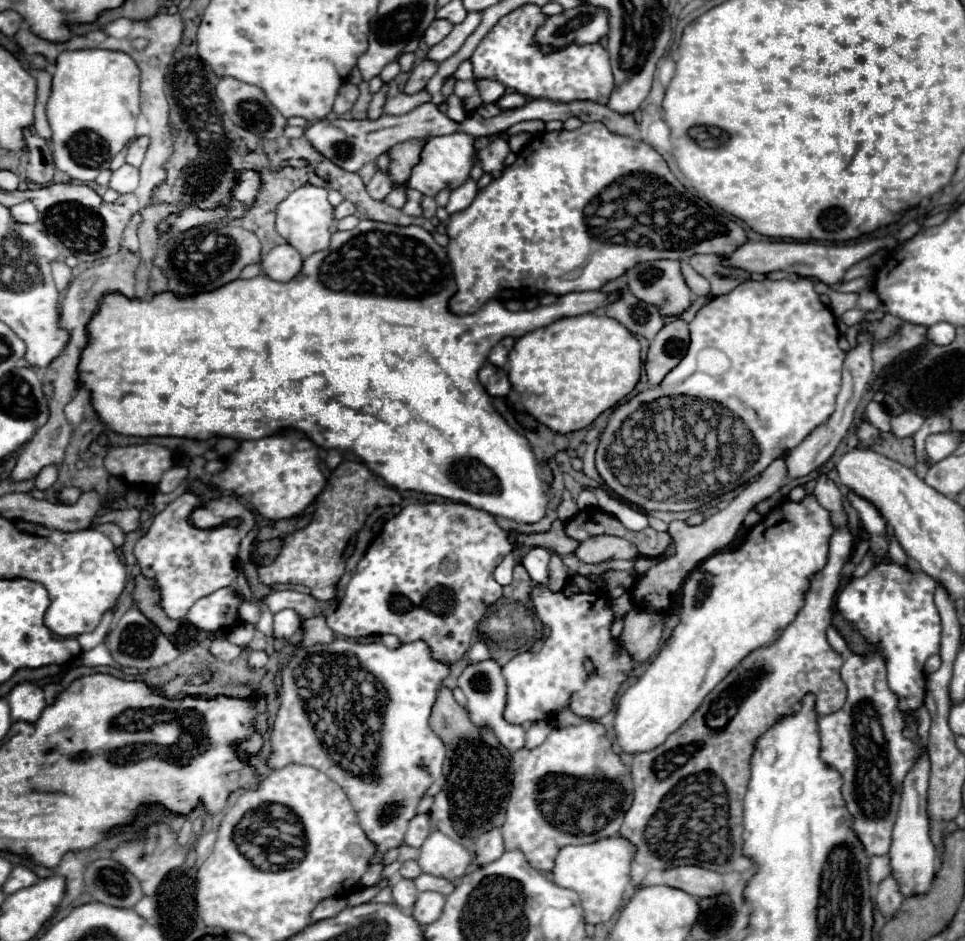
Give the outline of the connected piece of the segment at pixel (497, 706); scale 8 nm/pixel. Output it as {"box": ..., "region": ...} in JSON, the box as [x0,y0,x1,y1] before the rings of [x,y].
{"box":[458,660,526,752],"region":[[[484,660],[480,664],[468,666],[458,678],[458,688],[468,698],[468,714],[470,714],[474,724],[490,726],[494,730],[496,738],[502,742],[502,746],[506,746],[510,752],[524,748],[524,740],[526,740],[524,728],[508,724],[502,718],[502,712],[504,712],[504,706],[506,706],[506,682],[504,682],[504,676],[502,676],[502,668],[494,660]]]}

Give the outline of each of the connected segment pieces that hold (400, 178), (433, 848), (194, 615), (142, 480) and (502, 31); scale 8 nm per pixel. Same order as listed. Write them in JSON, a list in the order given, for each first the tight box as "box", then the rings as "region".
[{"box":[386,138,426,190],"region":[[[412,138],[406,142],[398,142],[390,150],[386,150],[386,154],[390,156],[390,164],[386,166],[386,174],[388,174],[390,182],[394,184],[394,188],[398,188],[398,190],[406,188],[412,168],[420,162],[422,146],[426,146],[424,138]]]},{"box":[418,830,472,882],"region":[[[434,830],[426,838],[418,856],[418,864],[422,872],[432,876],[442,876],[450,882],[462,878],[470,862],[472,862],[470,852],[462,848],[462,844],[454,842],[450,836],[442,834],[440,830]]]},{"box":[188,588,242,630],"region":[[[220,588],[214,594],[200,598],[188,612],[188,620],[200,630],[226,630],[242,622],[238,606],[242,604],[240,592],[234,594],[234,588]]]},{"box":[104,444,174,486],"region":[[[158,444],[112,446],[104,458],[110,474],[124,478],[132,486],[156,486],[162,474],[174,466],[172,450]]]},{"box":[470,4,614,104],"region":[[[524,4],[512,10],[510,14],[502,16],[470,56],[474,78],[498,80],[506,88],[512,88],[514,92],[520,92],[536,100],[538,98],[554,102],[590,100],[606,104],[610,92],[614,90],[608,50],[602,44],[594,42],[586,46],[570,44],[562,50],[552,50],[544,54],[542,46],[534,42],[534,32],[538,30],[538,26],[542,26],[542,22],[546,22],[546,18],[548,16],[536,4]]]}]

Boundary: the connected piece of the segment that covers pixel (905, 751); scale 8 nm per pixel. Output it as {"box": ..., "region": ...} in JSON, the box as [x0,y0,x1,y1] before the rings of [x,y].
{"box":[820,650,922,856],"region":[[[876,650],[868,656],[848,654],[842,666],[842,680],[848,686],[848,698],[838,712],[820,718],[820,756],[844,778],[842,796],[854,816],[854,830],[866,852],[882,856],[888,854],[892,844],[892,826],[900,806],[904,776],[922,748],[902,736],[906,720],[898,710],[896,694],[886,686],[886,664]]]}

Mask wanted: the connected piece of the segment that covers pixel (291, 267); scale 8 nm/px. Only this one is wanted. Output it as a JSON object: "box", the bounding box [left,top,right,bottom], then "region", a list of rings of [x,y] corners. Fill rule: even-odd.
{"box":[262,244,302,282],"region":[[[290,244],[276,246],[262,258],[264,272],[278,282],[290,282],[302,270],[302,262],[302,254]]]}

